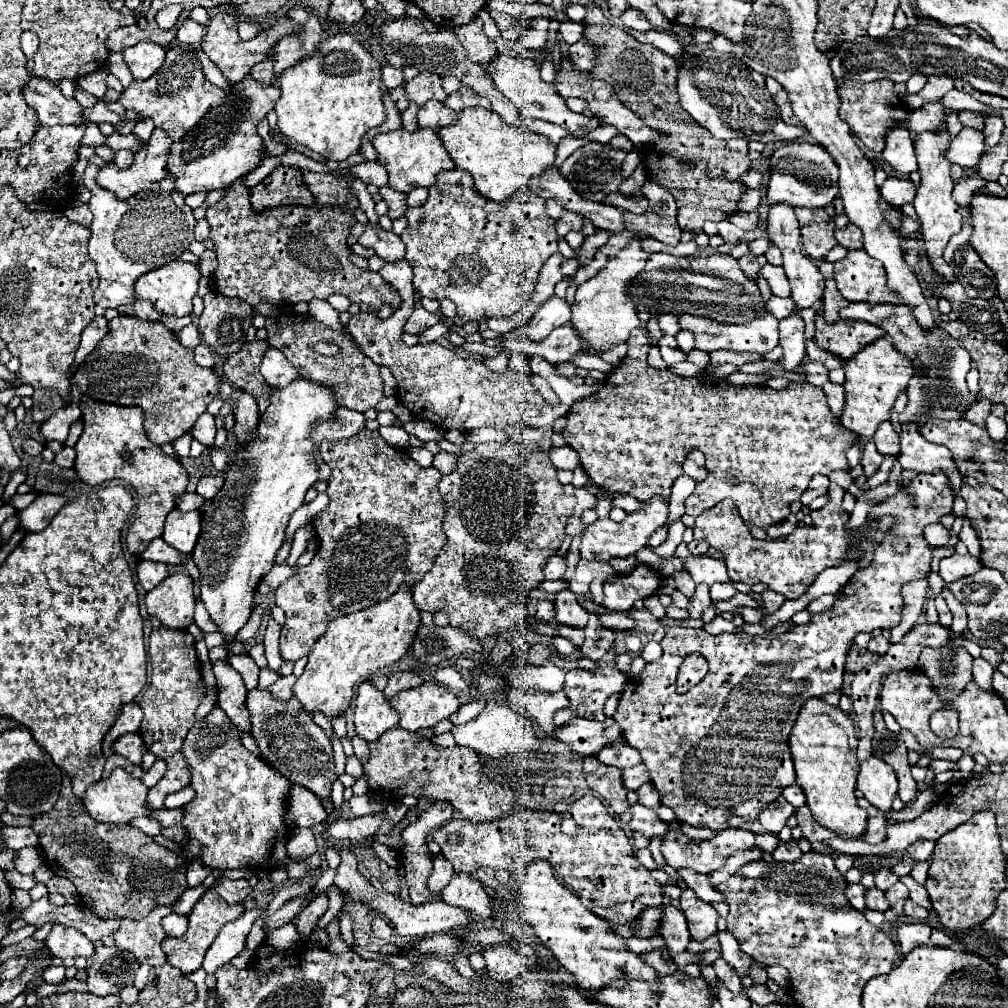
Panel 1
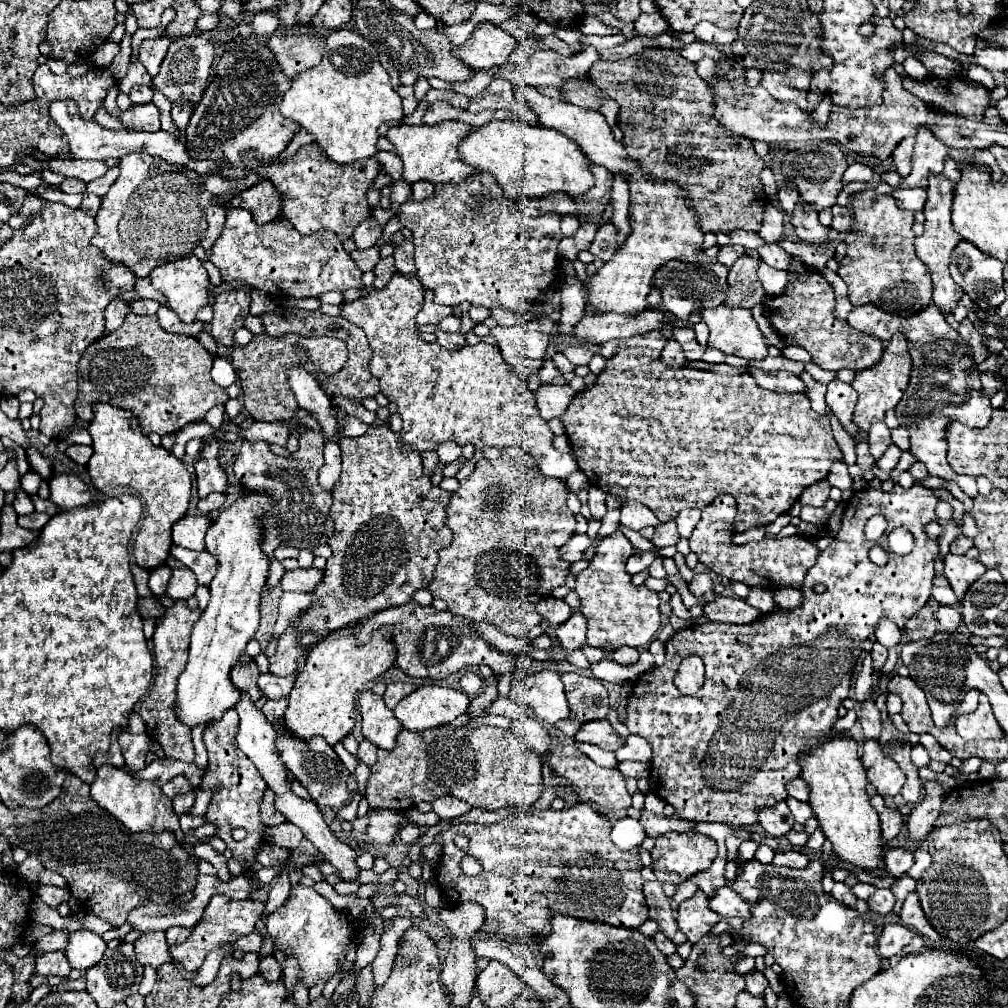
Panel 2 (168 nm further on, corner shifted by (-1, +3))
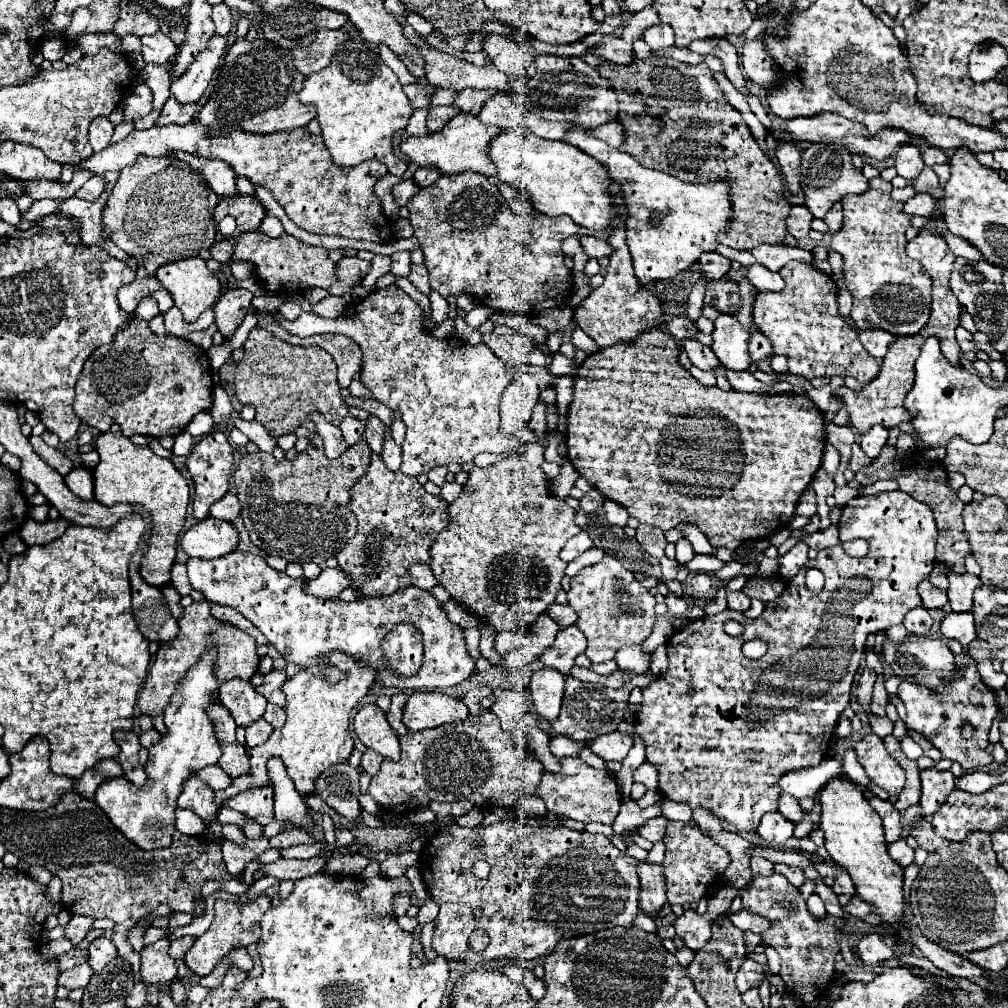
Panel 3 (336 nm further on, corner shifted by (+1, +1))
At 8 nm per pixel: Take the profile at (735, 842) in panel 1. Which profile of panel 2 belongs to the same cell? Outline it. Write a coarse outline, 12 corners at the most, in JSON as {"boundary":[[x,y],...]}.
{"boundary":[[667,832],[651,850],[659,882],[681,884],[717,858],[713,838]]}

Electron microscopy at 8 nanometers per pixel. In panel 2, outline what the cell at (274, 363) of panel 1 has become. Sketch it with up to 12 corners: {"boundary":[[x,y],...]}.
{"boundary":[[287,366],[299,408],[313,412],[327,436],[335,436],[331,398],[301,366]]}

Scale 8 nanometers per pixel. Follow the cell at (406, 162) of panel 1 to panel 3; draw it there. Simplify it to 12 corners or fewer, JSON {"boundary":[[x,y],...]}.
{"boundary":[[459,112],[401,152],[441,174],[497,176],[489,142],[503,130]]}

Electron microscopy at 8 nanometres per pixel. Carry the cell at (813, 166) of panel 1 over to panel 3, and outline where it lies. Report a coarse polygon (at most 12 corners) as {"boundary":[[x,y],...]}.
{"boundary":[[843,144],[803,152],[801,188],[813,218],[869,180]]}

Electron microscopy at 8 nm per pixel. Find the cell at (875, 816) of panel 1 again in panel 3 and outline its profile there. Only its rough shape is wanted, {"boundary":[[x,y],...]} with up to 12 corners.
{"boundary":[[871,798],[873,810],[881,816],[887,842],[901,836],[897,808],[881,798]]}

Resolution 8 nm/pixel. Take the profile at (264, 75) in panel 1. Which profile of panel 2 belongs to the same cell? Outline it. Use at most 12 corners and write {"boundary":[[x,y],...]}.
{"boundary":[[317,34],[271,36],[279,70],[295,76],[321,60]]}

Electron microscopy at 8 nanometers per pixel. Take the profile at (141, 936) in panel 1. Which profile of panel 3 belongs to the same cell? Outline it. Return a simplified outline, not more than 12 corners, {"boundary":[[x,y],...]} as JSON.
{"boundary":[[169,940],[141,952],[141,976],[167,984],[177,976]]}

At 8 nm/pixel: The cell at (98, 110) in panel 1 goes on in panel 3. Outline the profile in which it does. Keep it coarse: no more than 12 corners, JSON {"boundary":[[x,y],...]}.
{"boundary":[[169,96],[157,126],[191,122],[197,104]]}

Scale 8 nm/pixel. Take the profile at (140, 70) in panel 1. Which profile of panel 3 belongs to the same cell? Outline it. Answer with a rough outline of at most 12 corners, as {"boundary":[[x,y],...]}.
{"boundary":[[163,32],[143,36],[145,62],[169,64],[177,46]]}

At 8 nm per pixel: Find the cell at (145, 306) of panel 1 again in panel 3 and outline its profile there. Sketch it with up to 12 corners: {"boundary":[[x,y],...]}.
{"boundary":[[153,296],[139,302],[135,316],[149,322],[159,314]]}

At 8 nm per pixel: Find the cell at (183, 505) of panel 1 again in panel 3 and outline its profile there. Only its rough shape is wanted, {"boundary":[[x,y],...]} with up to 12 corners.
{"boundary":[[227,492],[211,506],[213,518],[235,520],[241,502],[235,492]]}

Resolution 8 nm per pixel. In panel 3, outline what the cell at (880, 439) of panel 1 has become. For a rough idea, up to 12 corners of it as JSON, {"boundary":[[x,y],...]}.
{"boundary":[[873,426],[859,444],[869,458],[879,458],[889,432]]}

